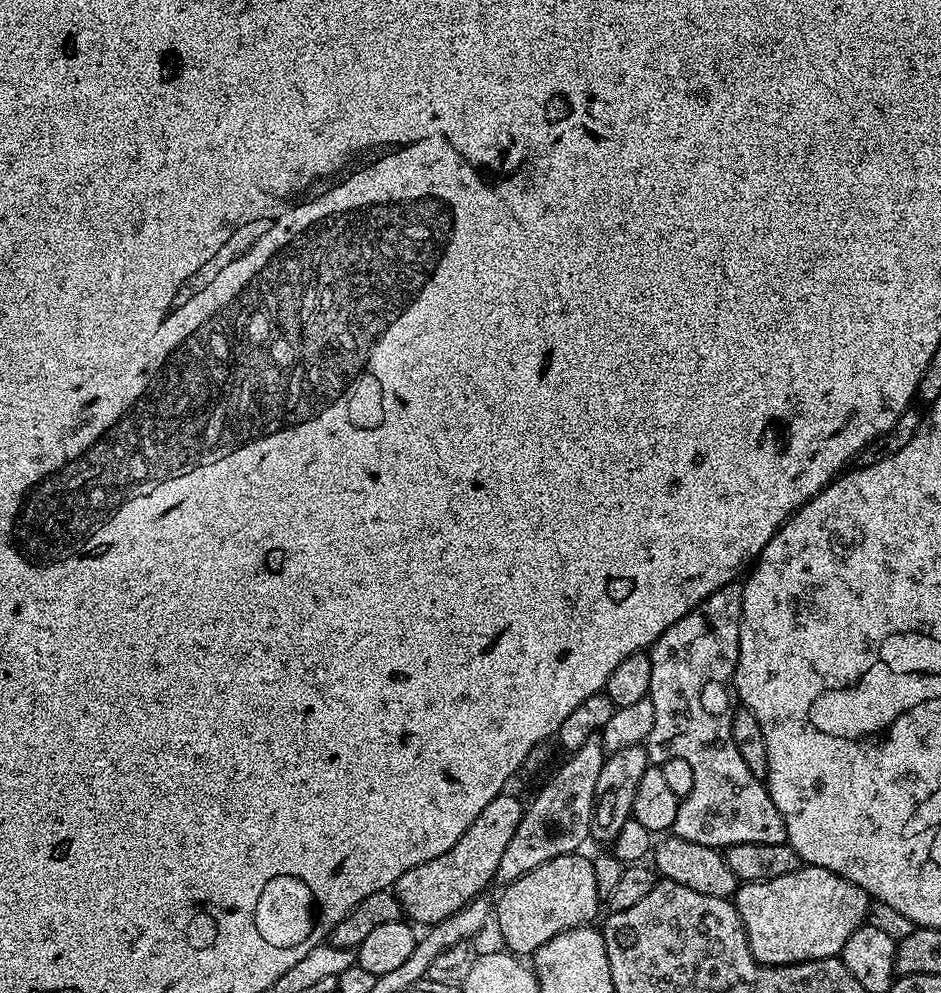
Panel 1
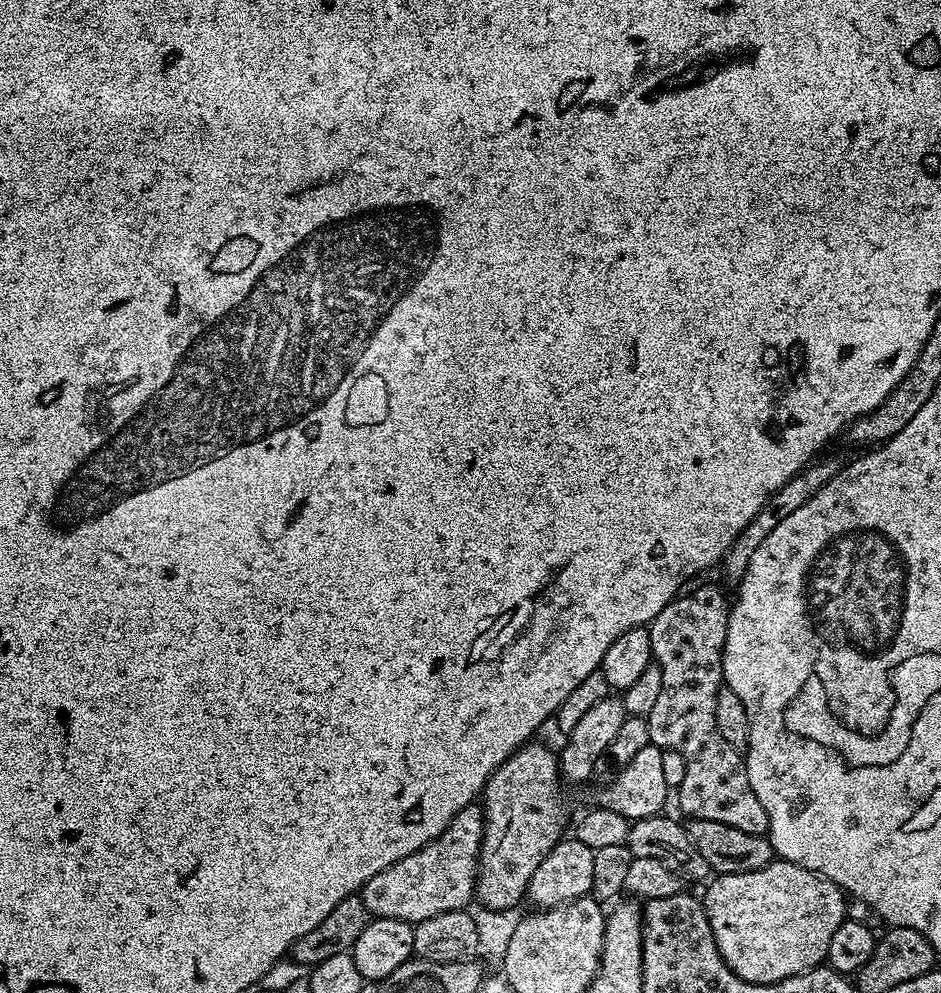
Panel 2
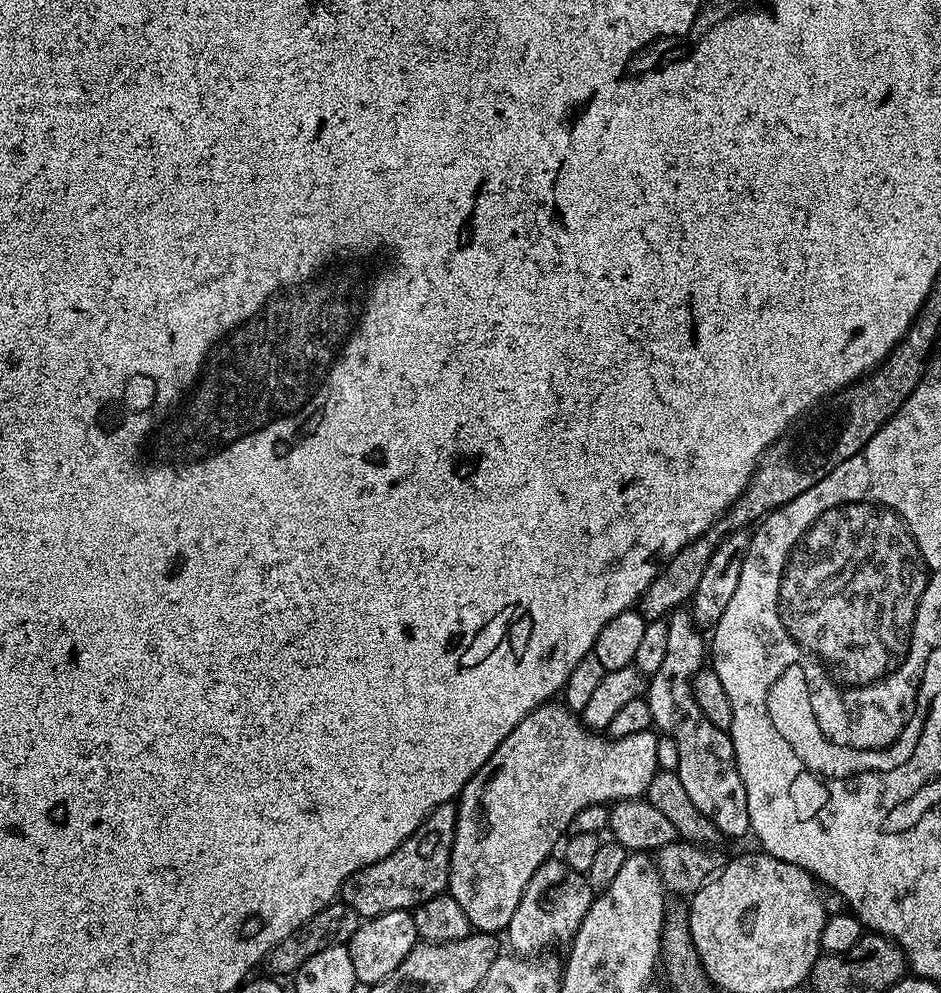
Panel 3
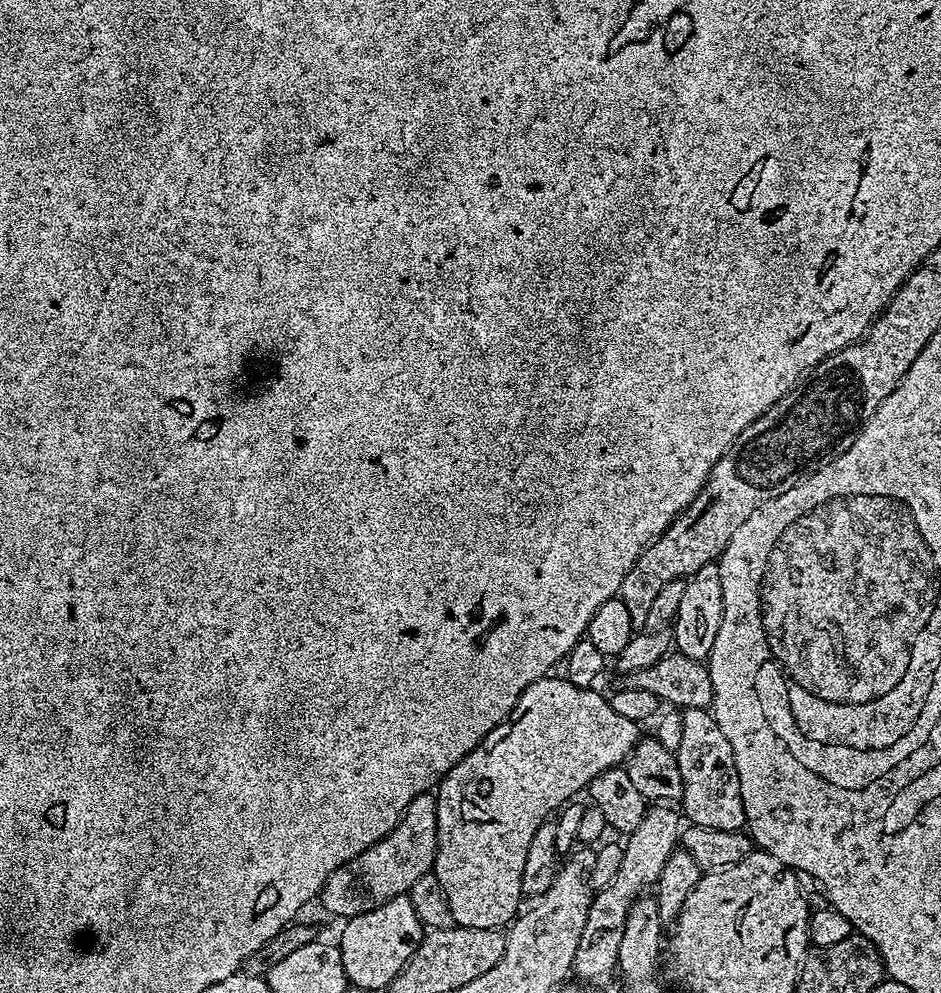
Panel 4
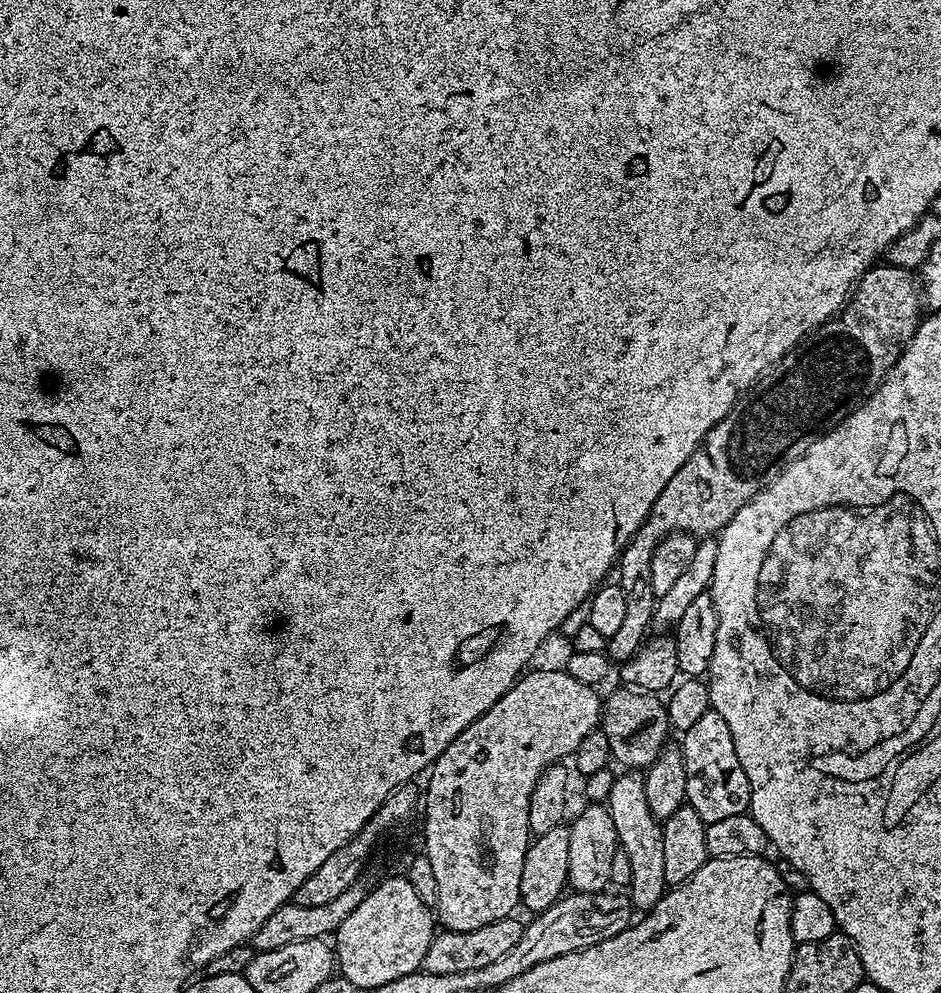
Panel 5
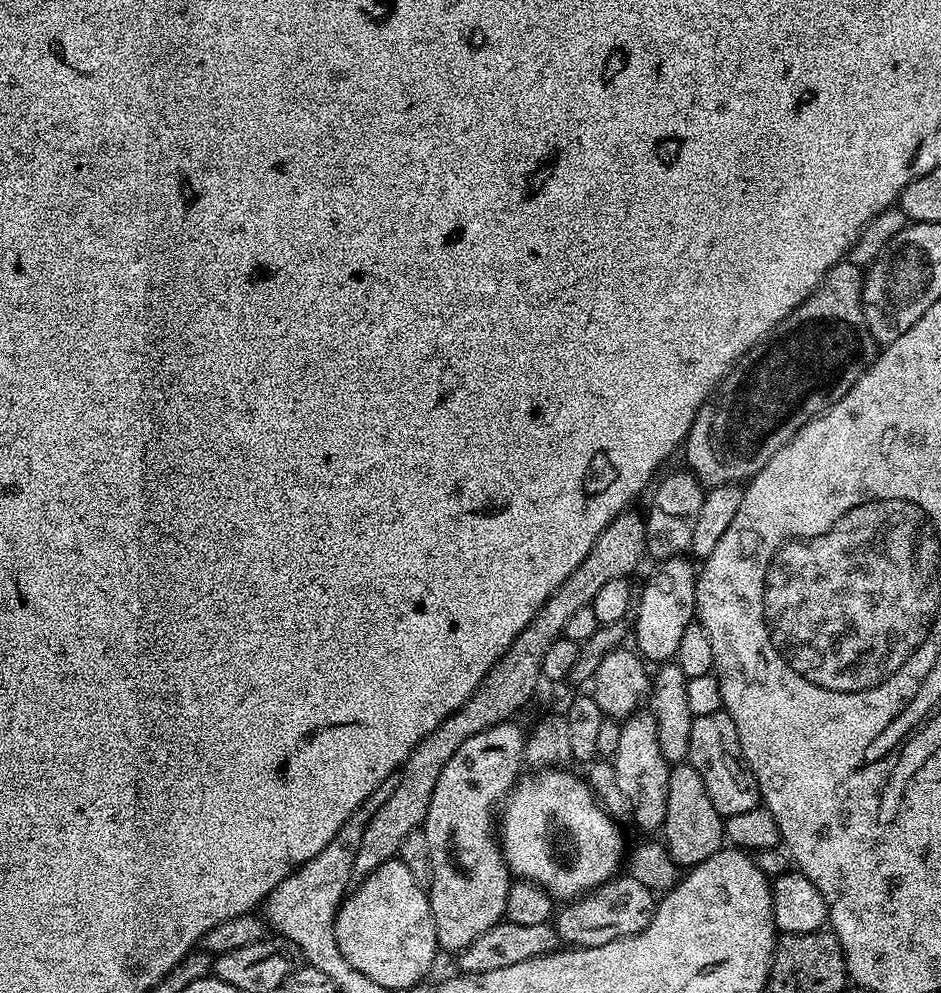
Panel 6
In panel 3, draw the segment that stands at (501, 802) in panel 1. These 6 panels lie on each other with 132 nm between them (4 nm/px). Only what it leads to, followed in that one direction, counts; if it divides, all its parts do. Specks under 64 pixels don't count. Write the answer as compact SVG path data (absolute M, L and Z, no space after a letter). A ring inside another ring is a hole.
M449 802L438 806L422 822L422 826L418 826L418 830L410 834L410 838L406 838L398 850L394 850L394 854L346 878L340 888L339 899L353 908L361 918L371 918L394 910L415 910L419 904L441 895L448 886L455 829L456 804Z

